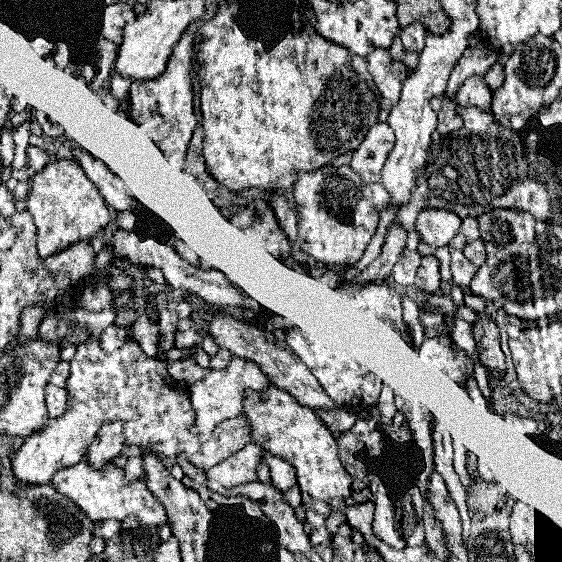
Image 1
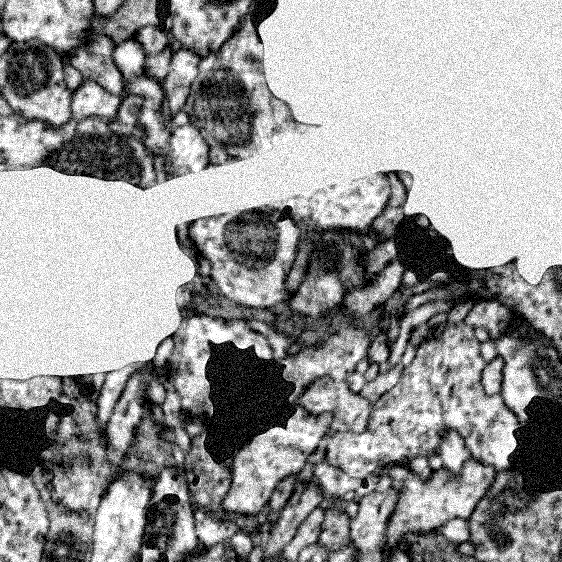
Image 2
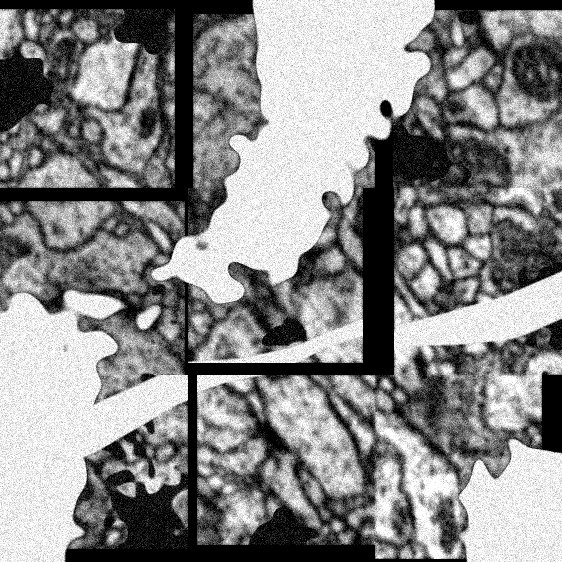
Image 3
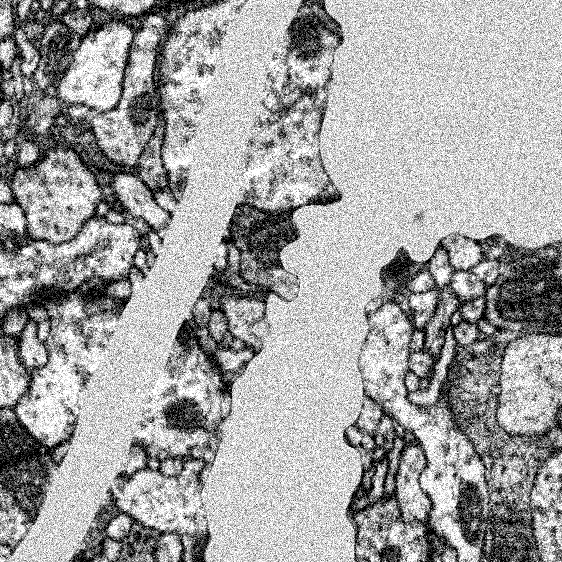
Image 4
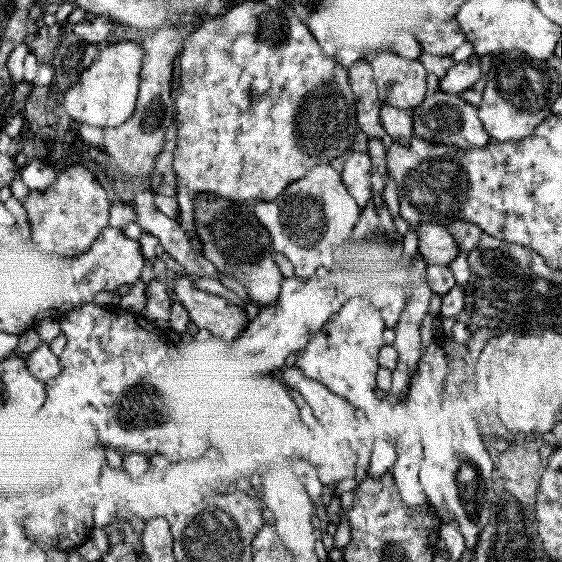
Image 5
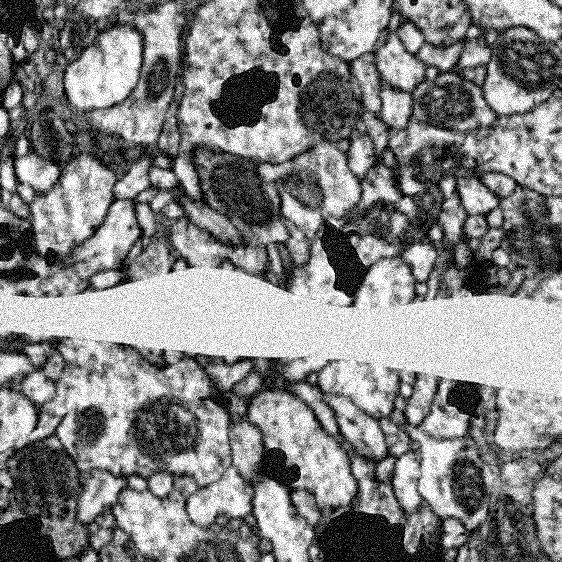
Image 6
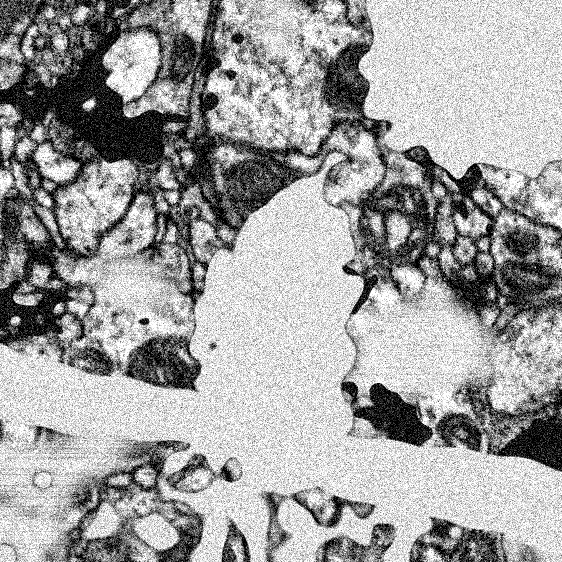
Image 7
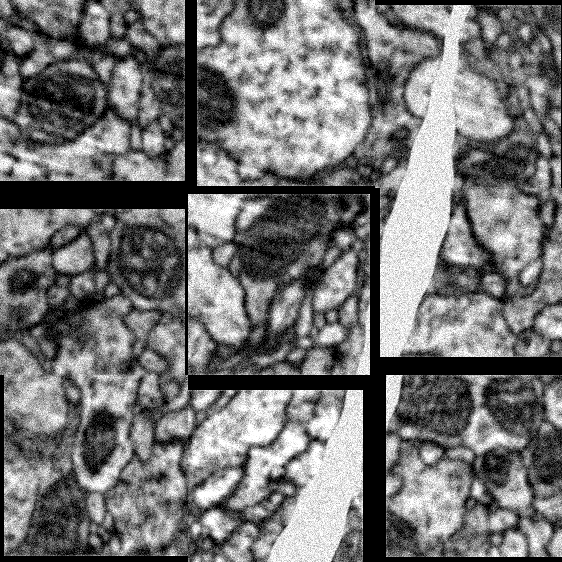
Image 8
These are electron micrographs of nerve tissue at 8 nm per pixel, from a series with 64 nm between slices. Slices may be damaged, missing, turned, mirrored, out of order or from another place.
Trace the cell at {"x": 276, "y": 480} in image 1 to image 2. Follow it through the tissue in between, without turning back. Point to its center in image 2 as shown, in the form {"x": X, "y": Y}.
{"x": 284, "y": 491}

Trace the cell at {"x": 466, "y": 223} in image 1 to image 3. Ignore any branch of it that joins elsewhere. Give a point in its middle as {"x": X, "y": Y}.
{"x": 480, "y": 217}

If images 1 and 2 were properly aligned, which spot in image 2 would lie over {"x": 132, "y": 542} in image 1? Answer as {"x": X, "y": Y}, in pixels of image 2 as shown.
{"x": 426, "y": 542}

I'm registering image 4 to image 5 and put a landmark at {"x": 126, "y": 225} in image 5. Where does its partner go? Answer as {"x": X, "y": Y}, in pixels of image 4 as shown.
{"x": 116, "y": 212}

